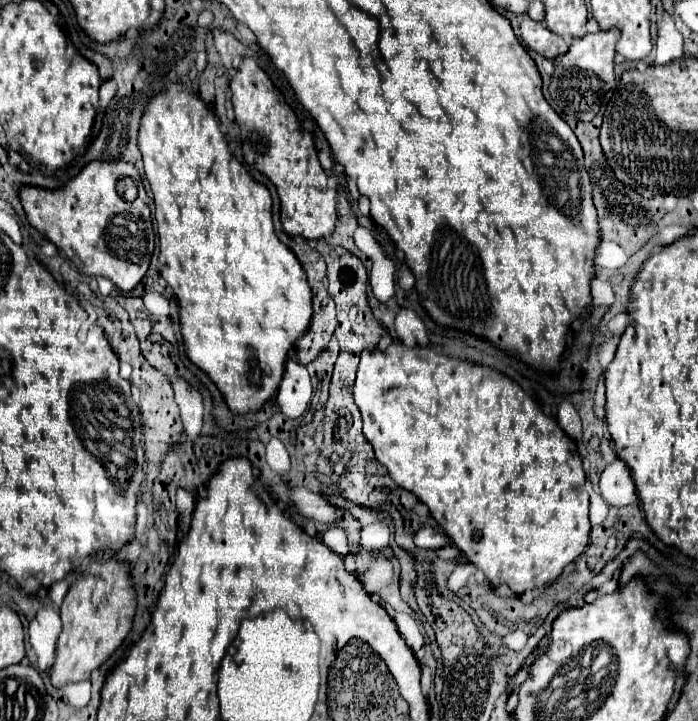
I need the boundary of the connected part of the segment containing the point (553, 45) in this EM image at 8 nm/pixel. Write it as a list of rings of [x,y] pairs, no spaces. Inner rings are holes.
[[[522,18],[522,40],[526,48],[542,54],[544,58],[556,58],[568,52],[568,42],[562,36],[552,34],[542,22],[534,22],[532,18]]]

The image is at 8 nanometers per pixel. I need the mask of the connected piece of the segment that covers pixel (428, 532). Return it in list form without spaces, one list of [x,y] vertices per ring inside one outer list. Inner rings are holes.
[[[422,526],[416,534],[414,534],[414,544],[418,548],[424,548],[424,550],[436,550],[436,548],[442,548],[446,544],[446,538],[442,536],[442,532],[438,532],[436,528],[432,526]]]

